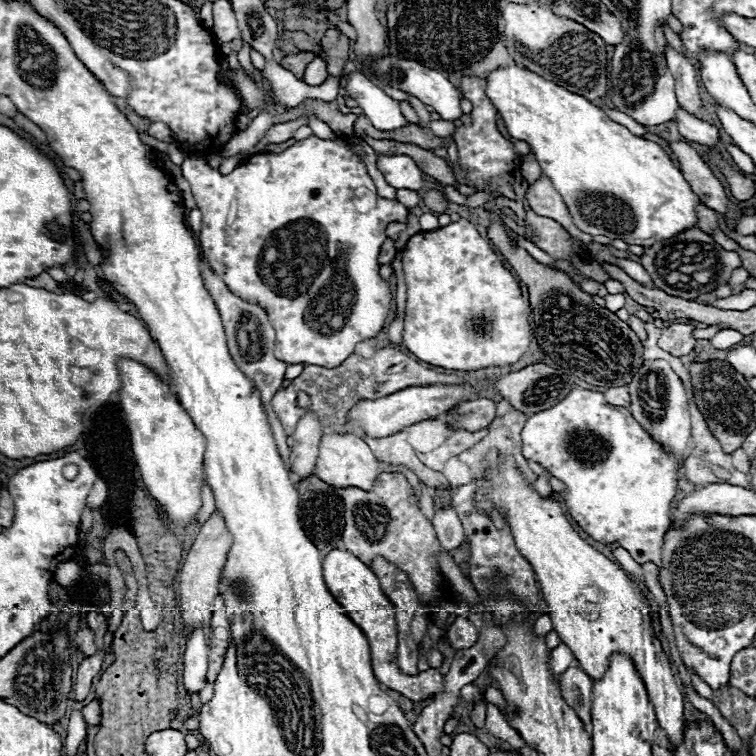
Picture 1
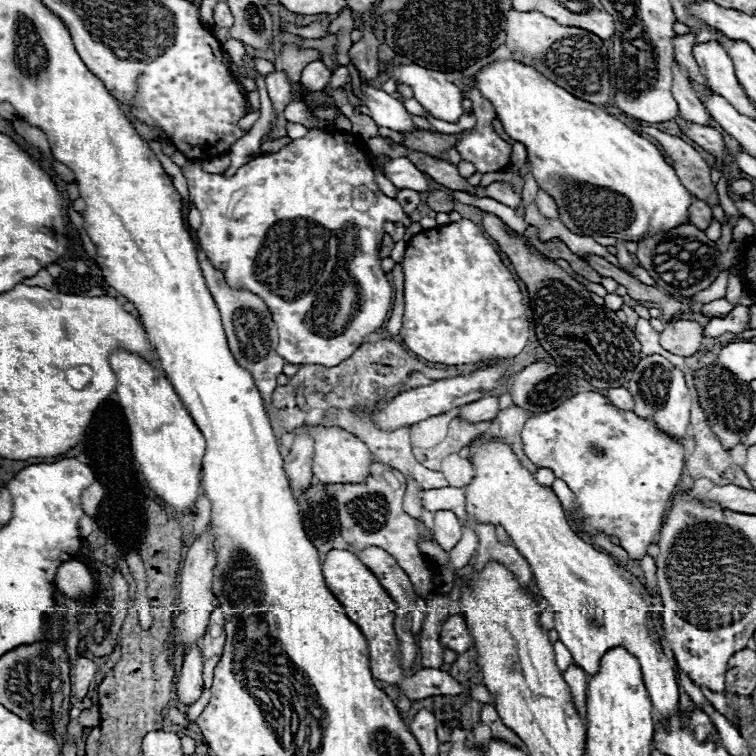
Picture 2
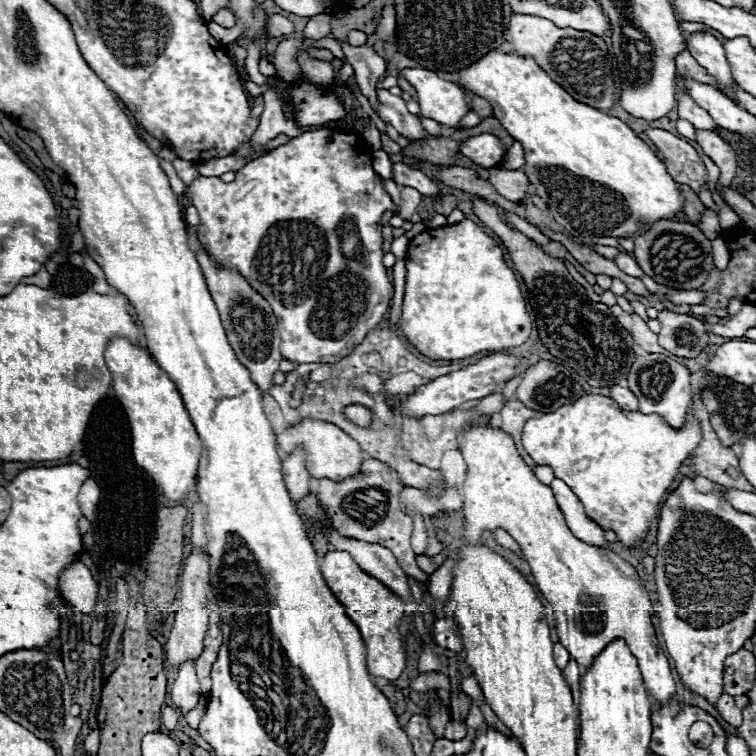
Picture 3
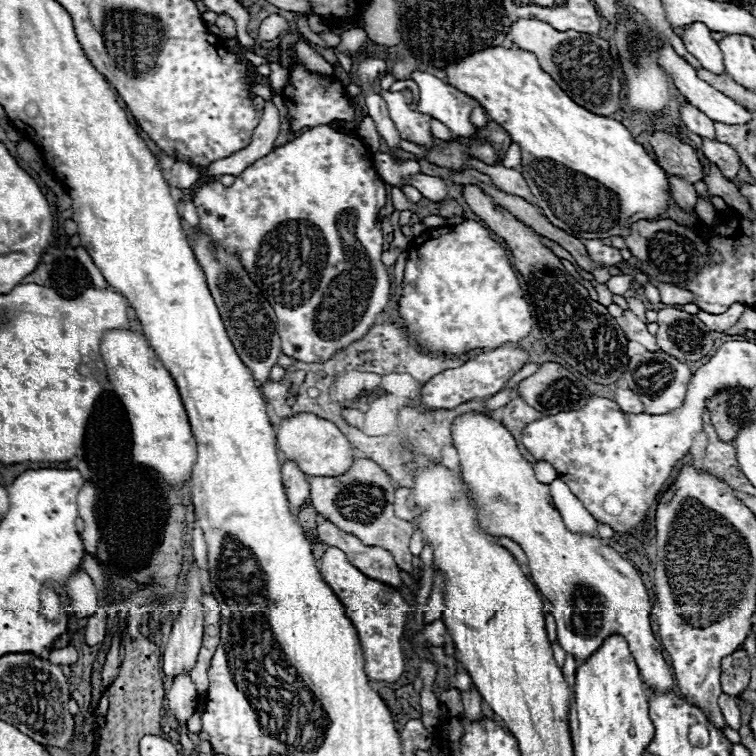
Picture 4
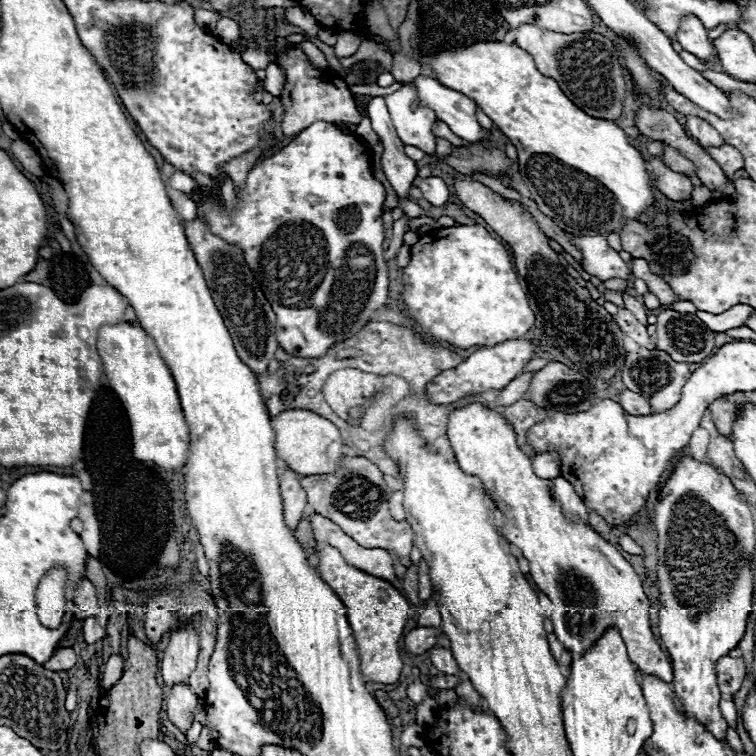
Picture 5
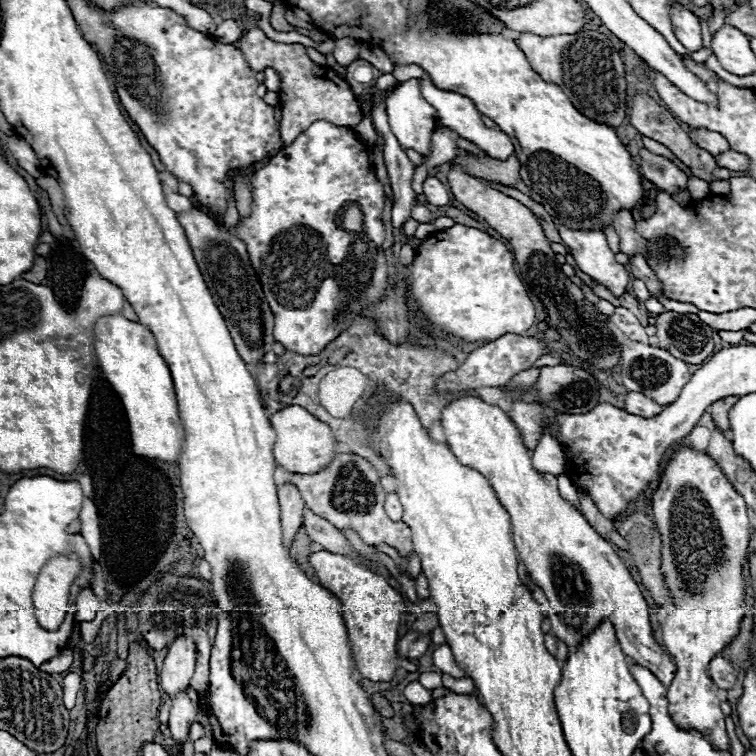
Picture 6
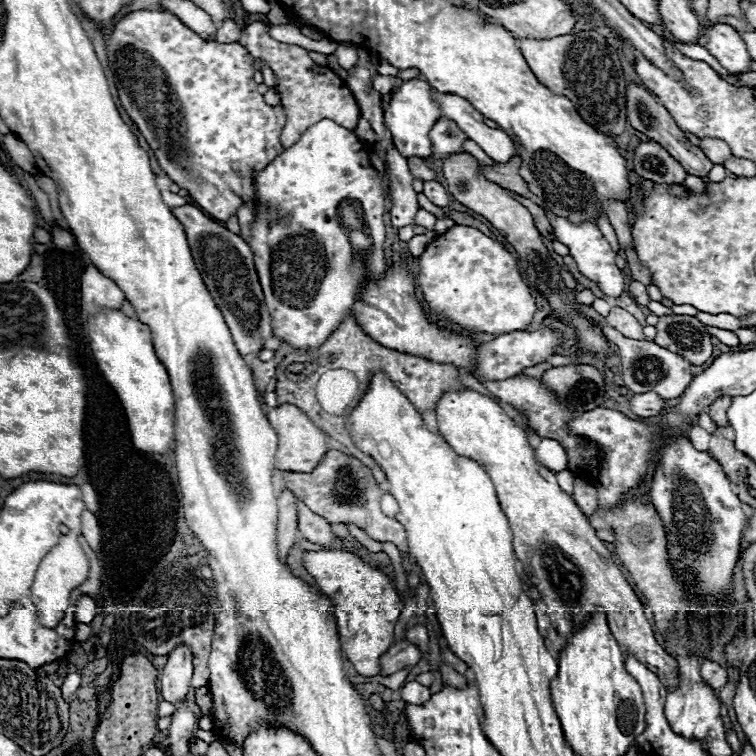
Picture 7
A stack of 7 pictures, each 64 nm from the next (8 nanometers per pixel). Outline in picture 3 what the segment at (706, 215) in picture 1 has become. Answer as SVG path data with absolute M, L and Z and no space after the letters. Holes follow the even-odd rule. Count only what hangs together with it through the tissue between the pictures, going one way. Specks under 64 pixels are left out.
M680 186L680 190L682 190L684 198L686 198L686 202L684 202L684 214L688 216L688 220L690 220L692 224L698 226L706 208L704 208L704 204L700 202L700 198L696 196L696 192L692 192L688 186Z

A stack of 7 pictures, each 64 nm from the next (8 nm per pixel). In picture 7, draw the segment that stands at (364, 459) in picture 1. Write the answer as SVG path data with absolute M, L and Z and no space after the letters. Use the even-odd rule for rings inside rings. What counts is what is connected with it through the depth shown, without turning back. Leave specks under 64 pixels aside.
M284 404L268 412L268 420L278 434L278 450L276 450L276 468L284 472L312 472L320 460L330 450L328 434L318 428L298 406Z

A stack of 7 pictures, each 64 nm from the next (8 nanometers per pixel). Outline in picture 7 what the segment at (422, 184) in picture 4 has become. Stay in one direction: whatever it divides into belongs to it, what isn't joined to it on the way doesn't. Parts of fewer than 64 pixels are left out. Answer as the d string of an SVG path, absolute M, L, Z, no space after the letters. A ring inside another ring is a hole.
M436 180L424 182L424 194L436 206L448 206L448 202L450 202L450 196L448 196L446 188L440 182L436 182Z

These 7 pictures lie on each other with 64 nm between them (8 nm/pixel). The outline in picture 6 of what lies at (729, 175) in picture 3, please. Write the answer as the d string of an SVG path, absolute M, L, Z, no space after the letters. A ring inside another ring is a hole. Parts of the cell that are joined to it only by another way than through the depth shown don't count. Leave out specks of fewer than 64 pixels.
M726 150L716 154L716 162L720 168L726 168L730 172L746 172L748 170L748 158L736 150Z

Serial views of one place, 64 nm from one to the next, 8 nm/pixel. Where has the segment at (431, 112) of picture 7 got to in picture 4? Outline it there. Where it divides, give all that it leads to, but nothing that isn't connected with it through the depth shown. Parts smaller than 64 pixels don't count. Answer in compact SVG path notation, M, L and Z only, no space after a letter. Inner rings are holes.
M384 90L384 92L380 92L380 96L384 98L384 102L388 106L388 114L404 140L410 140L420 146L432 146L434 136L430 134L430 124L428 124L430 118L426 114L410 110L402 92Z

